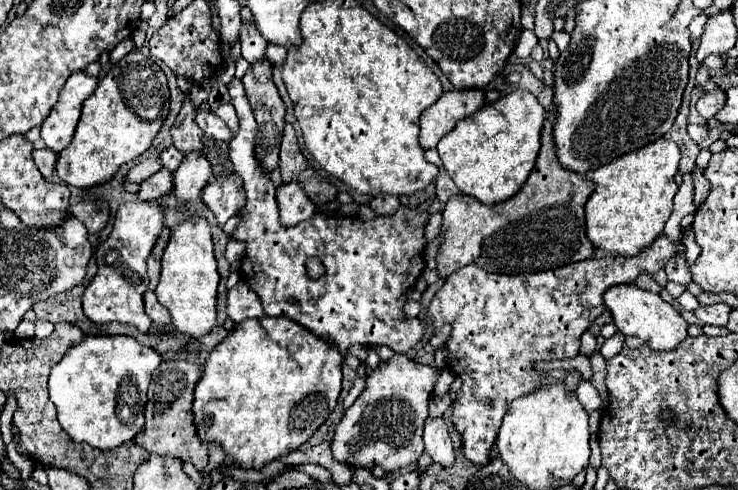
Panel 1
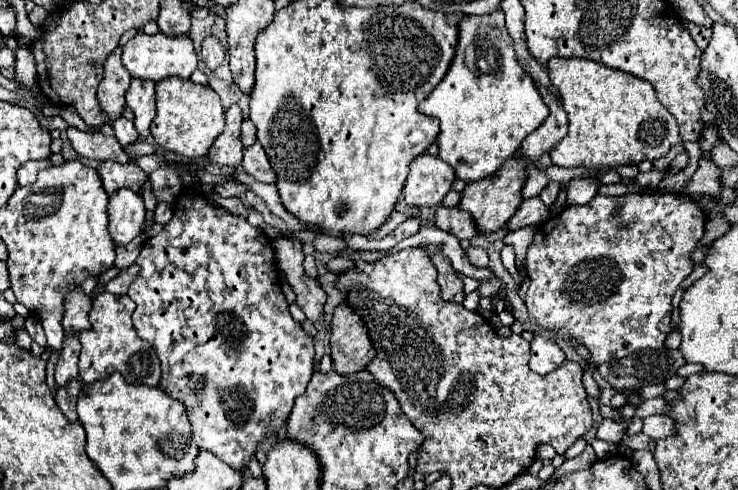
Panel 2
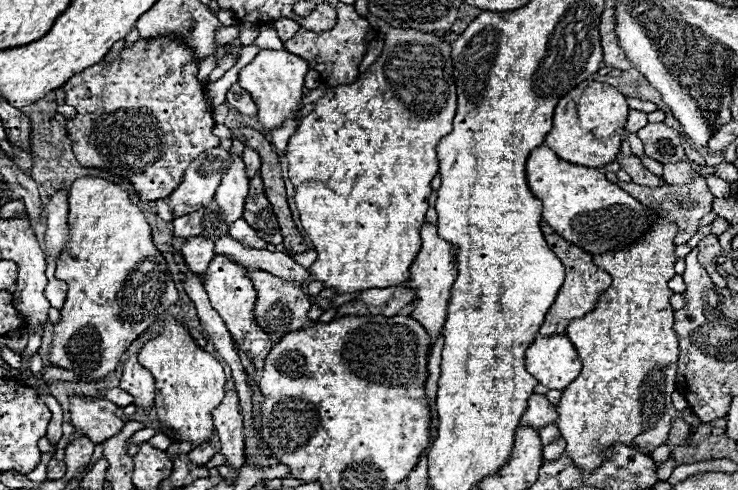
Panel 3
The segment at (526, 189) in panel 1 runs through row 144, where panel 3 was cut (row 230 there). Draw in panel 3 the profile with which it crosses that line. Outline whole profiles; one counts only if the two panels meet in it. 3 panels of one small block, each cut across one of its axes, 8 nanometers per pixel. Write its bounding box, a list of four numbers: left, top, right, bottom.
[540,222,612,336]

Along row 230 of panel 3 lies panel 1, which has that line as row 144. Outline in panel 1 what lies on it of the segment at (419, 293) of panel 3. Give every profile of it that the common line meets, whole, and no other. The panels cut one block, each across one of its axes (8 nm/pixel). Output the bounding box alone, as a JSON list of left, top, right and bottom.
[420,90,482,150]

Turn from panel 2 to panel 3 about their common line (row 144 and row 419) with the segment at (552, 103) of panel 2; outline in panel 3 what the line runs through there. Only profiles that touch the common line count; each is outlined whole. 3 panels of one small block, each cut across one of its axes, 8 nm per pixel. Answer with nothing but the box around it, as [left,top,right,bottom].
[522,394,558,430]

